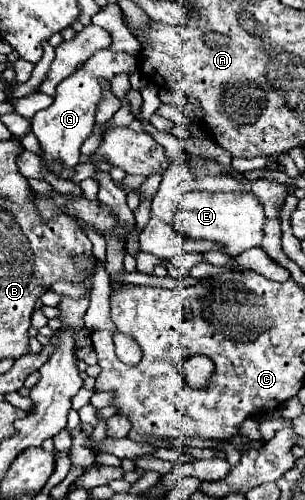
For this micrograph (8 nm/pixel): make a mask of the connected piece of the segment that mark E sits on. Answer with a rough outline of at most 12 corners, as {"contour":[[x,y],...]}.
{"contour":[[193,190],[175,230],[227,256],[263,242],[251,194]]}

